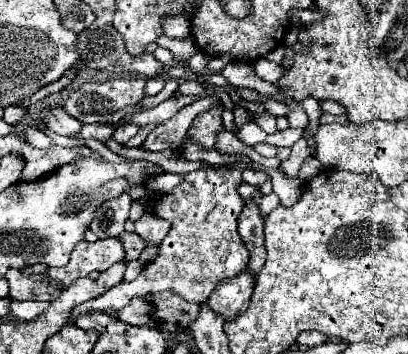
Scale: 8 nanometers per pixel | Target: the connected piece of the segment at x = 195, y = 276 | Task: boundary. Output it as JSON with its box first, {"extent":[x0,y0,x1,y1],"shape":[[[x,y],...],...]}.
{"extent":[69,161,249,323],"shape":[[[205,161],[201,163],[201,169],[185,173],[183,183],[179,183],[173,191],[151,199],[151,213],[171,223],[171,229],[159,247],[157,259],[147,263],[135,281],[121,281],[105,295],[77,305],[71,311],[69,323],[73,323],[81,313],[117,313],[135,297],[159,295],[165,291],[173,291],[189,303],[205,303],[219,281],[245,271],[249,251],[237,233],[237,217],[241,215],[241,207],[245,207],[237,187],[243,185],[241,173],[245,169],[233,165],[209,165]]]}

